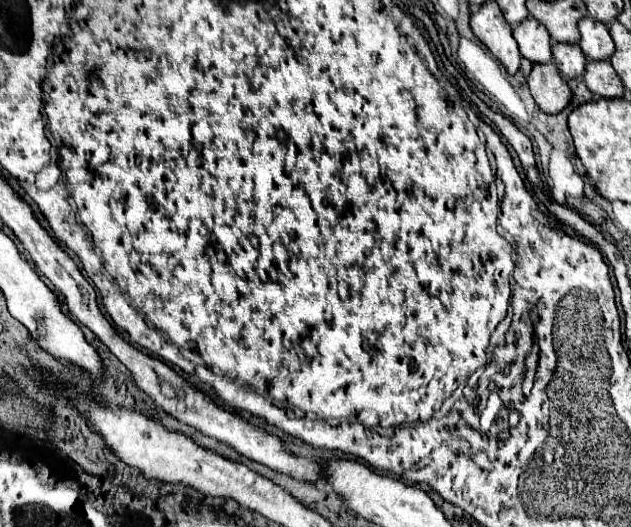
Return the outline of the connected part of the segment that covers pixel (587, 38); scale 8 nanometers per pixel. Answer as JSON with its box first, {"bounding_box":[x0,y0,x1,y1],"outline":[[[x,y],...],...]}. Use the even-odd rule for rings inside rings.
{"bounding_box":[578,16,614,60],"outline":[[[584,16],[578,22],[578,30],[582,34],[580,48],[588,60],[606,60],[614,52],[614,42],[608,34],[606,24],[594,22],[590,16]]]}

